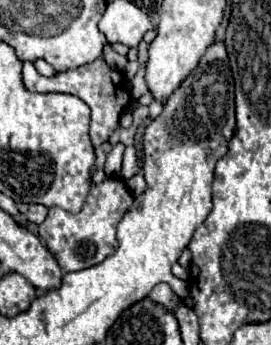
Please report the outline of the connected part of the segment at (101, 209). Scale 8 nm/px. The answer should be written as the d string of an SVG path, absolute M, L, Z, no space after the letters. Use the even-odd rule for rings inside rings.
M106 177L100 185L92 185L80 213L68 213L60 207L50 207L48 217L38 225L38 237L56 257L64 271L80 271L102 263L118 247L116 227L122 215L132 207L132 193L118 177Z

